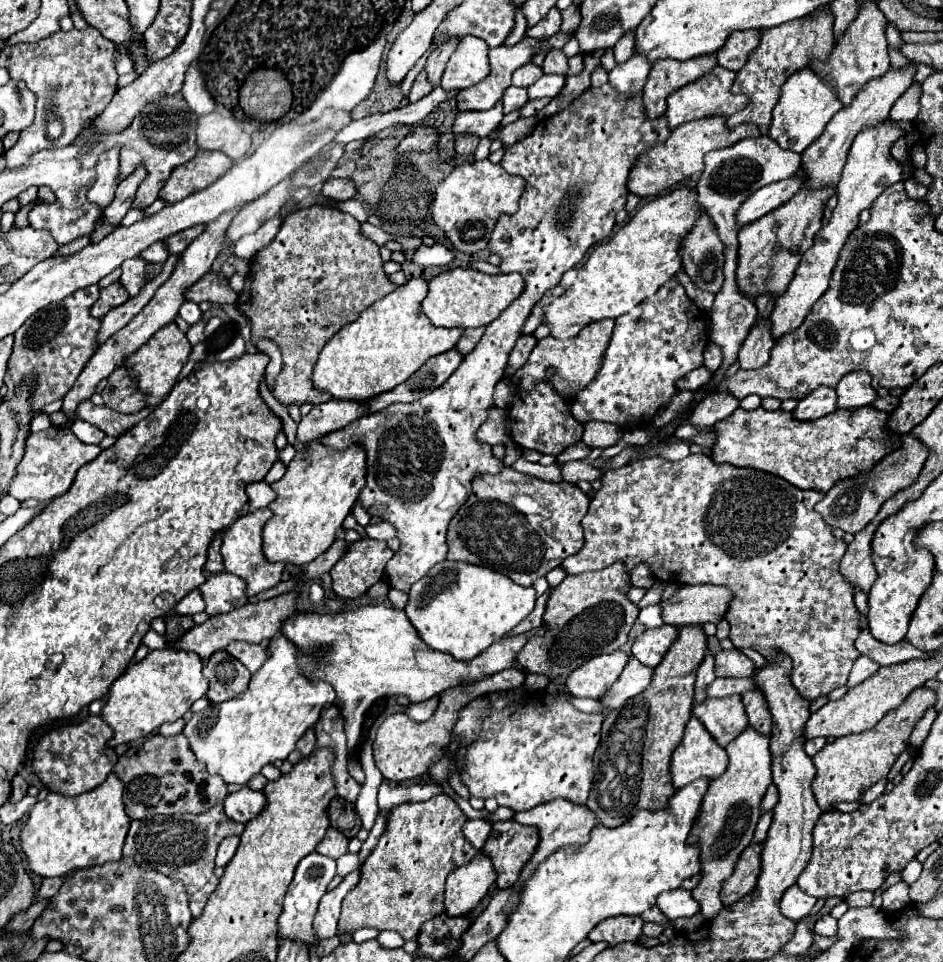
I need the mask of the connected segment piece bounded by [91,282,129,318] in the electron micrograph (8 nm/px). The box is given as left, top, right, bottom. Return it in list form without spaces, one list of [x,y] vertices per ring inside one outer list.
[[[115,282],[115,284],[111,284],[111,286],[107,286],[107,288],[101,290],[99,300],[91,306],[91,316],[103,318],[111,308],[121,306],[125,300],[129,300],[129,292],[123,290],[123,284]]]

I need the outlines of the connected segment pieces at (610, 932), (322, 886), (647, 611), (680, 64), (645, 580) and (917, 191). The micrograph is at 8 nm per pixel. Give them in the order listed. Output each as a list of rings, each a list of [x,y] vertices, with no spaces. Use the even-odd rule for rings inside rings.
[[[615,916],[597,924],[589,934],[589,938],[593,942],[603,940],[609,946],[621,942],[637,942],[641,936],[641,928],[643,928],[643,920],[639,916]]]
[[[311,852],[307,854],[295,870],[293,882],[289,884],[289,890],[285,894],[285,902],[283,902],[283,912],[279,916],[277,922],[277,934],[281,938],[293,938],[293,940],[301,940],[307,944],[315,944],[315,932],[313,932],[313,916],[317,912],[317,904],[321,900],[321,896],[327,892],[327,884],[335,878],[335,860],[331,860],[329,856],[319,856],[319,852]]]
[[[655,604],[655,606],[647,606],[639,612],[639,618],[637,618],[645,628],[653,628],[653,626],[661,626],[663,620],[661,620],[661,606]]]
[[[699,56],[695,60],[657,60],[643,88],[643,104],[647,120],[661,118],[667,110],[667,96],[671,92],[711,72],[711,68],[715,66],[717,66],[715,56]]]
[[[638,564],[631,572],[631,584],[635,587],[649,589],[654,583],[655,578],[647,564]]]
[[[911,178],[911,180],[905,182],[905,192],[907,192],[907,196],[913,198],[913,200],[923,200],[923,196],[927,194],[927,188],[925,188],[925,186],[919,186],[919,184],[915,182],[915,178]]]

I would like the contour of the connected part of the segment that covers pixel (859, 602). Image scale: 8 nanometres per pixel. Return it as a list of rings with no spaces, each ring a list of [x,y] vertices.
[[[855,592],[855,606],[861,614],[861,626],[867,626],[867,596],[863,592]]]

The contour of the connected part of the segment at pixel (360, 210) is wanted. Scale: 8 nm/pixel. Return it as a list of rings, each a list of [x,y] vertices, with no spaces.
[[[347,200],[347,202],[339,202],[337,204],[337,208],[341,210],[341,212],[347,212],[347,214],[351,214],[353,218],[357,218],[359,222],[365,222],[367,220],[367,210],[365,210],[365,206],[359,202],[359,200]]]

